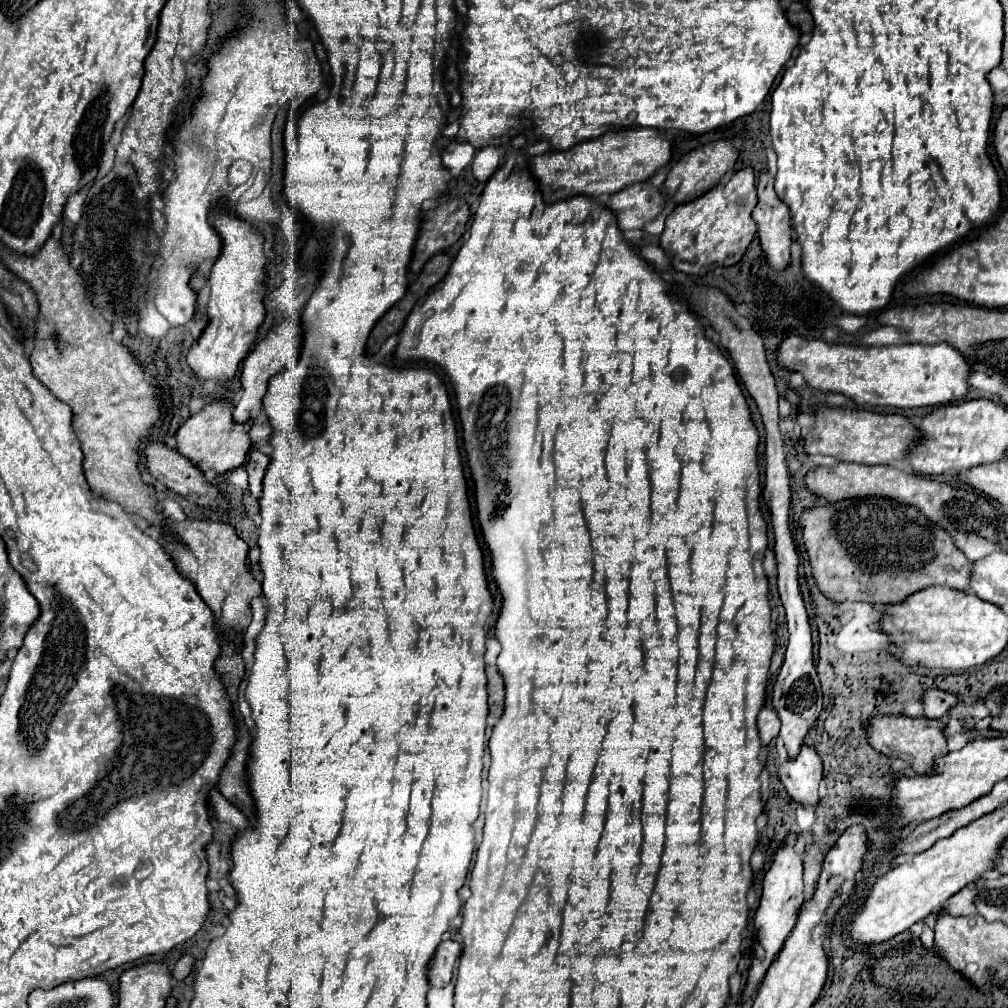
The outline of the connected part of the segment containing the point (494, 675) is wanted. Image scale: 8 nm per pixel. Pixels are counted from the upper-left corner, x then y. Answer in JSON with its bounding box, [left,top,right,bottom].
[486,644,504,718]

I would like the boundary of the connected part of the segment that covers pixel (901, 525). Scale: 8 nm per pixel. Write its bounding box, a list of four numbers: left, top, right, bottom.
[800,496,970,604]

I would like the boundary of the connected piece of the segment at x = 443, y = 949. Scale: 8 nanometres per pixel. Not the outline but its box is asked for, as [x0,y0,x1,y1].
[428,940,462,988]

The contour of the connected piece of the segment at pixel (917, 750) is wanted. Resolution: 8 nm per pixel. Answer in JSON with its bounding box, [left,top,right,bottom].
[866,714,948,774]

